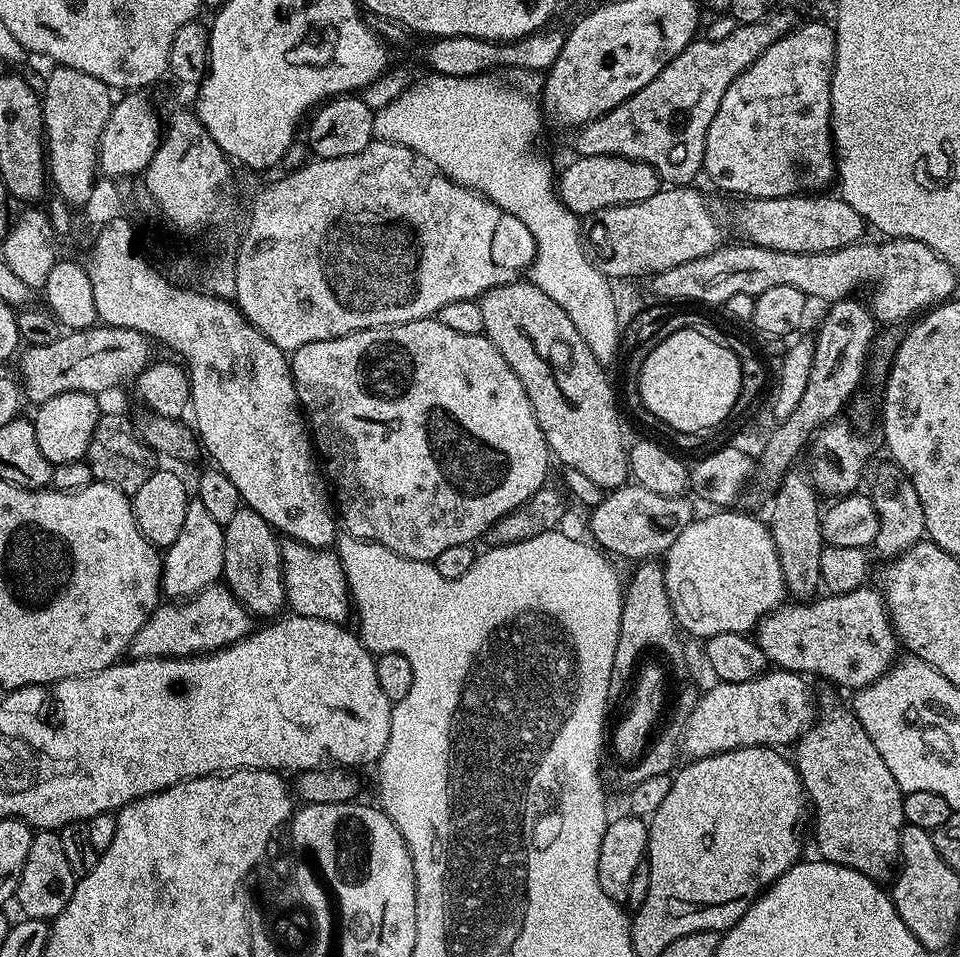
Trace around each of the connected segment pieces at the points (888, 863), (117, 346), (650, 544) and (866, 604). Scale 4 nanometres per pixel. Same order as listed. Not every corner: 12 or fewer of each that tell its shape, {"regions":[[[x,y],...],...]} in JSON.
{"regions":[[[851,707],[794,745],[819,859],[891,881],[904,798]],[[129,328],[65,331],[19,353],[23,395],[108,392],[148,367]],[[635,482],[591,509],[591,539],[632,562],[667,553],[694,510]],[[875,587],[785,602],[755,625],[769,665],[873,684],[898,641]]]}

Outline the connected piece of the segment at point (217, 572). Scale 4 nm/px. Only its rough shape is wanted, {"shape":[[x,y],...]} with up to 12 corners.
{"shape":[[199,497],[162,558],[161,589],[185,600],[217,583],[222,524]]}

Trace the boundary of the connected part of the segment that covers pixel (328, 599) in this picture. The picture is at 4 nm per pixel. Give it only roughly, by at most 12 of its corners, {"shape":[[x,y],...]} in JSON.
{"shape":[[280,545],[295,615],[344,624],[350,597],[335,551]]}

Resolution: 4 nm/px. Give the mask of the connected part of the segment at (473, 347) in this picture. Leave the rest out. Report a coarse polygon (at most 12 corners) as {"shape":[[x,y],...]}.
{"shape":[[439,318],[291,353],[343,531],[434,562],[545,487]]}

